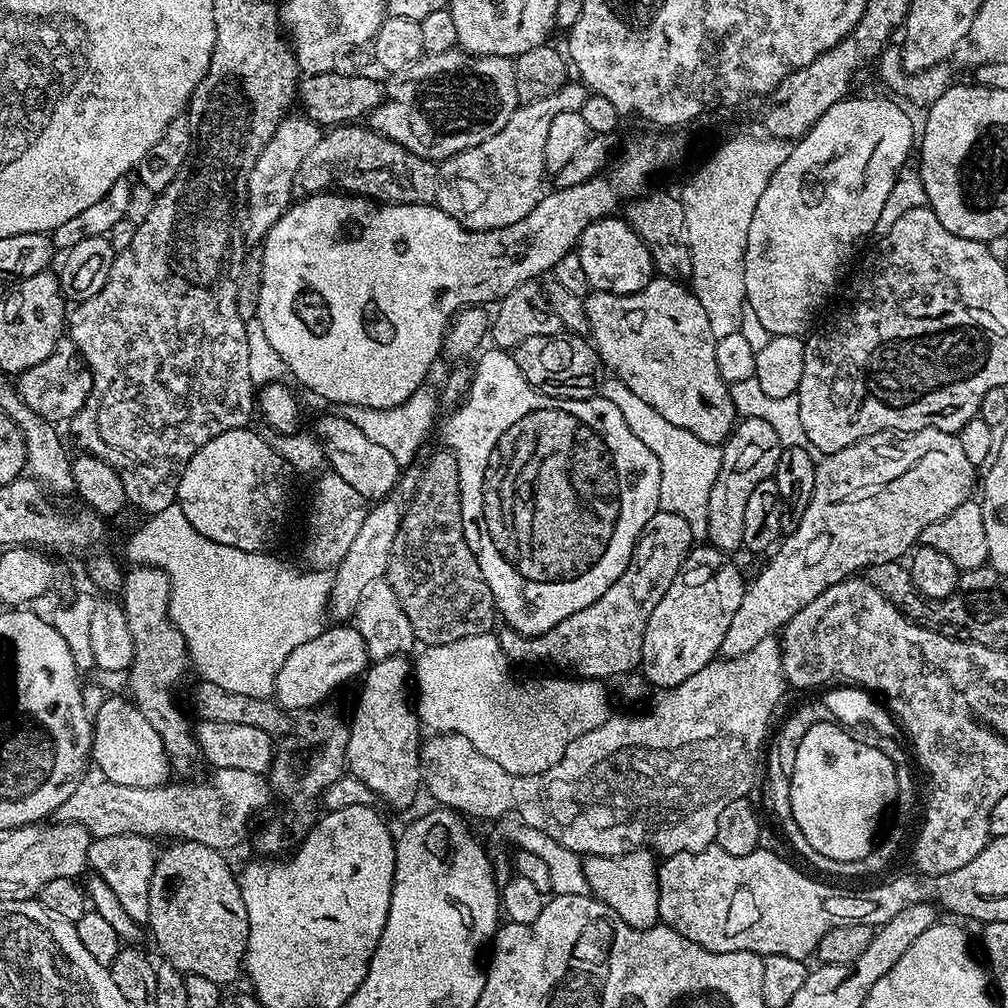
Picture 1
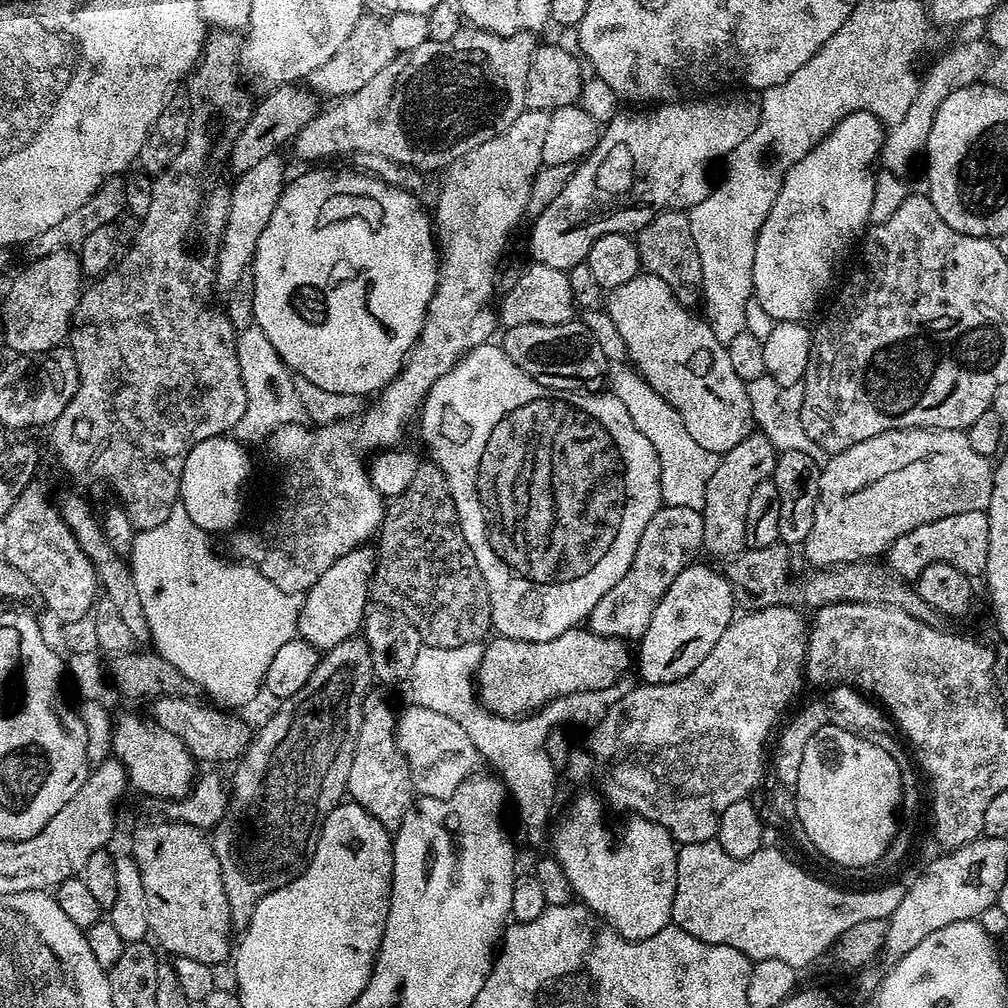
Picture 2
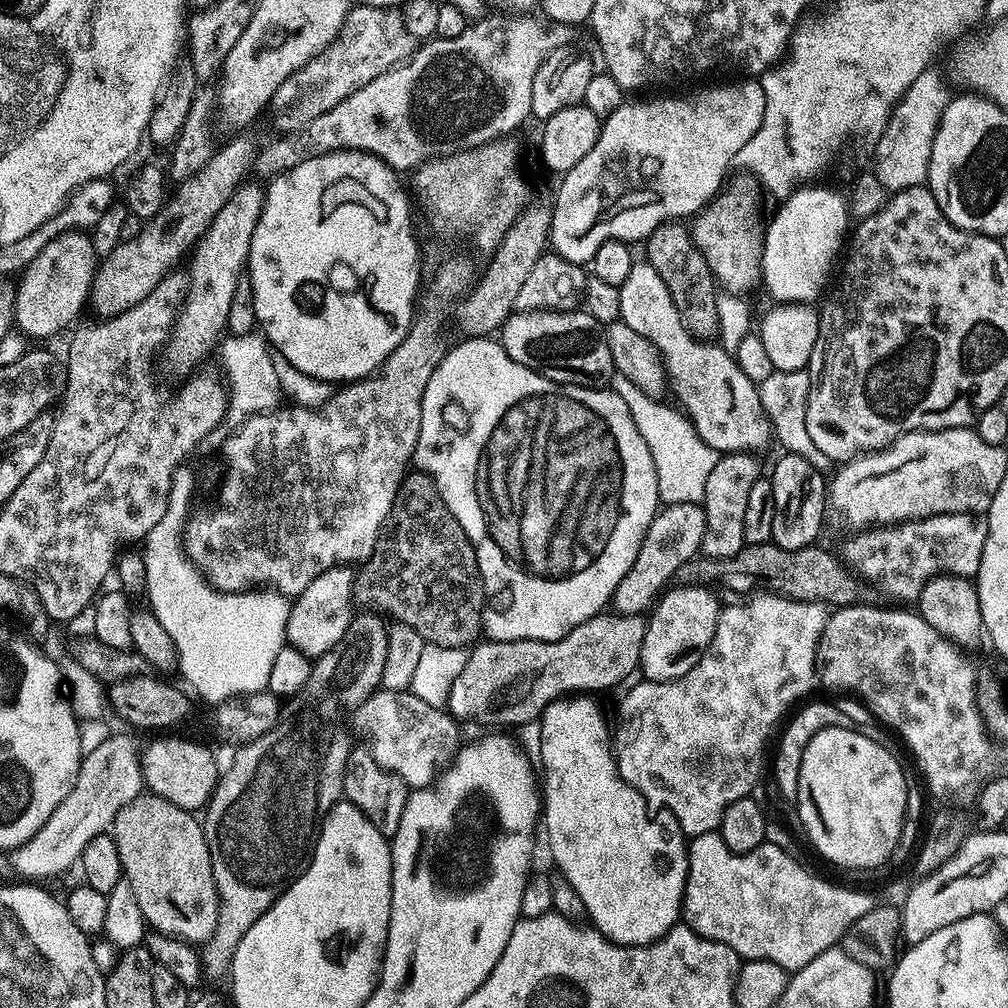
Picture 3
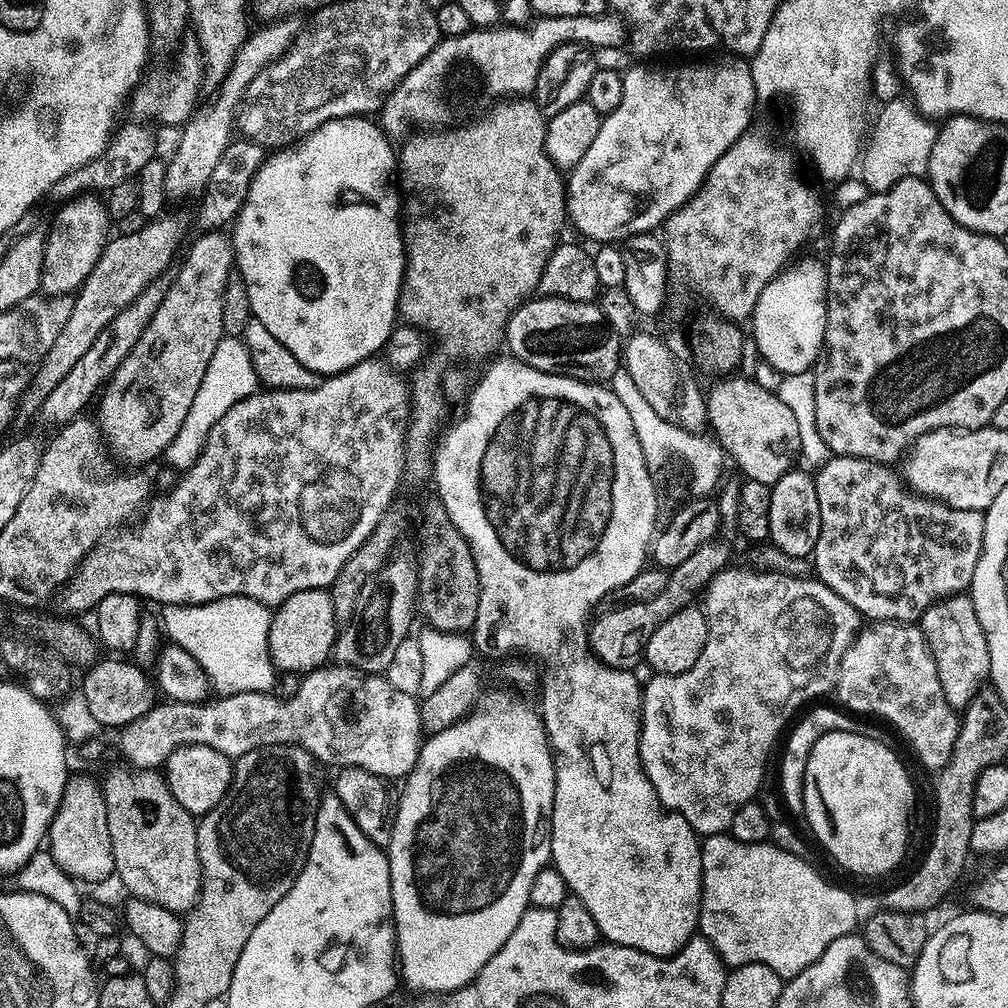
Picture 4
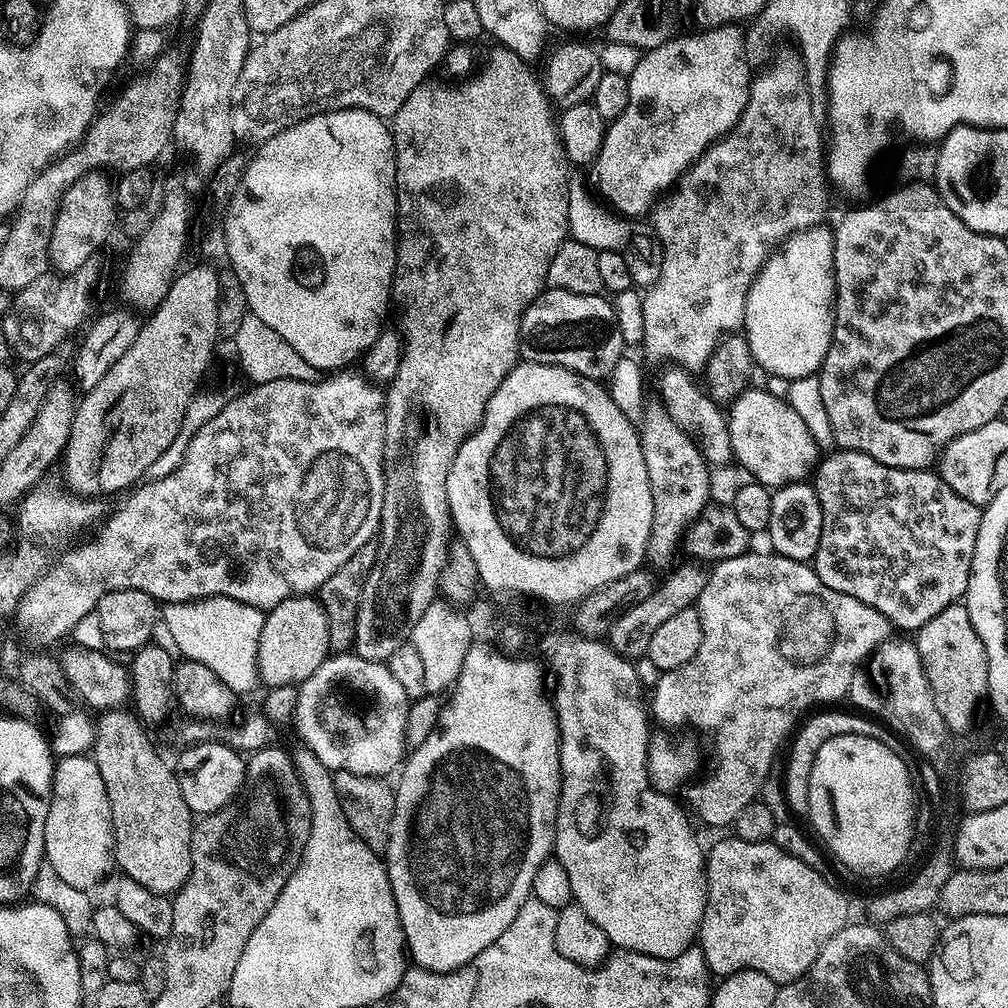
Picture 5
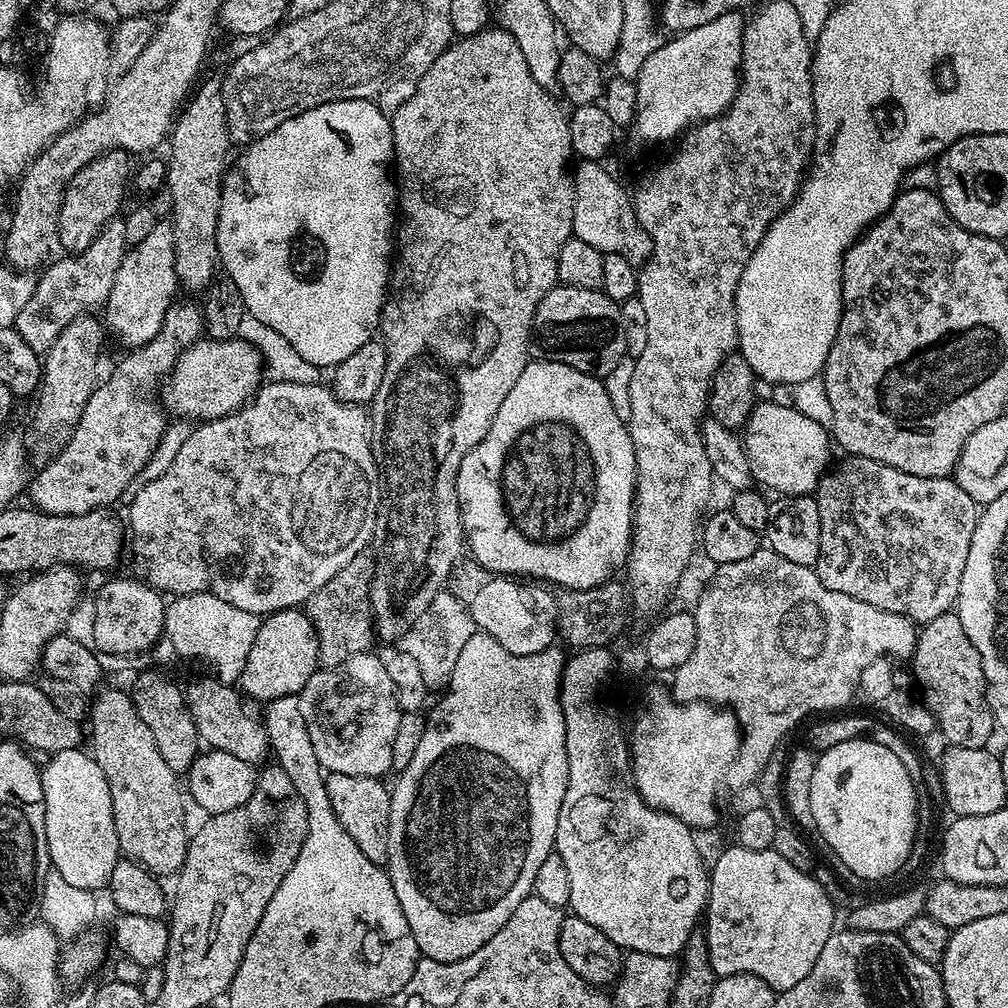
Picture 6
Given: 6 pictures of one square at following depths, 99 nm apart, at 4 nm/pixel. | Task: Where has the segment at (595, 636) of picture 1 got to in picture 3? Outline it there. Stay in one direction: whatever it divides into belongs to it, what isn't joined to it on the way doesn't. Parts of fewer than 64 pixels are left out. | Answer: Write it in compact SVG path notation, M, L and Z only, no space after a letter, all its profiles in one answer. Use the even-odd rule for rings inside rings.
M699 503L661 507L642 538L642 546L638 550L638 558L634 558L634 566L630 566L626 578L618 582L610 601L611 607L616 607L613 609L617 613L627 616L647 613L655 605L665 586L675 577L678 568L698 556L705 530L706 514Z

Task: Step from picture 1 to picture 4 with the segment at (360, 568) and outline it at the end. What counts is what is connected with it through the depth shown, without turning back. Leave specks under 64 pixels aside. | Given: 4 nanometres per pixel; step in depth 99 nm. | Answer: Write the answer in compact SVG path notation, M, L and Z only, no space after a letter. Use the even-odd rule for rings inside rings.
M323 588L302 590L298 594L290 594L290 598L282 601L272 612L268 653L273 665L281 673L307 674L329 663L336 647L337 635L338 621L331 591Z

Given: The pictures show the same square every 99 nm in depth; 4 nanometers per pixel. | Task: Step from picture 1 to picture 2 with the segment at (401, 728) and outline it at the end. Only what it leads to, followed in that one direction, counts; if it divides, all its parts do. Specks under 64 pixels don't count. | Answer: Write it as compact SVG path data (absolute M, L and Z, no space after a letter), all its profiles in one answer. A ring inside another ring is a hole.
M373 690L364 697L364 721L354 746L354 762L350 762L347 795L351 803L378 818L384 828L395 830L402 826L402 818L412 809L414 789L410 766L396 741L397 709L392 709L391 702L378 692Z

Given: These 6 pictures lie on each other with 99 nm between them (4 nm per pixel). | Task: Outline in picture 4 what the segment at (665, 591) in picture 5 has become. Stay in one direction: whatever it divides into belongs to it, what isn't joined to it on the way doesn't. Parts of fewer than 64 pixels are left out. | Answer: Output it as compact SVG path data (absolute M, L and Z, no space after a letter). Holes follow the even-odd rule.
M713 538L702 542L702 546L698 546L698 550L690 554L690 558L686 558L686 562L671 569L668 573L669 582L666 583L666 590L658 597L636 603L624 602L621 608L612 608L591 621L588 628L588 646L601 665L609 669L612 667L632 670L636 663L641 663L650 634L654 634L657 626L666 618L670 618L670 614L676 614L678 610L689 607L693 603L692 592L703 593L708 583L720 571L729 567L731 560L728 559L732 556L732 548L726 541L720 539Z

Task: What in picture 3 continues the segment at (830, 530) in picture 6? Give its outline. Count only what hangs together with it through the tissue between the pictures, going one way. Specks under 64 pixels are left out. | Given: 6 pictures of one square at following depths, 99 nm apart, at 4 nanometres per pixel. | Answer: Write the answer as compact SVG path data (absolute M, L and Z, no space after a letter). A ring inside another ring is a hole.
M955 512L954 514L946 514L945 516L928 516L924 520L901 520L892 524L884 524L883 526L872 526L867 530L860 530L857 536L852 536L844 544L844 554L842 553L842 560L844 564L865 585L873 584L878 591L884 596L889 596L889 601L892 602L904 602L900 600L912 600L912 602L919 601L922 590L926 586L928 580L932 580L935 576L967 576L969 578L975 577L976 571L980 568L982 562L982 550L986 546L986 534L988 533L988 522L983 515L969 514L967 512Z

